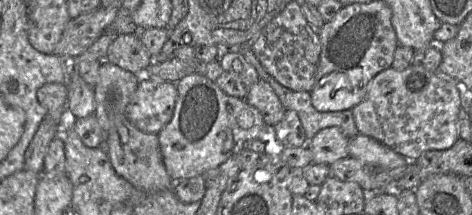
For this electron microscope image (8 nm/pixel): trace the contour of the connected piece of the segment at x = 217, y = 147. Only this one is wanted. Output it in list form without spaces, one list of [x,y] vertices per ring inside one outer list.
[[[202,72],[177,83],[177,100],[171,121],[158,133],[162,160],[170,178],[177,182],[204,175],[243,149],[243,143],[262,138],[269,127],[261,113],[245,99],[225,94]]]

